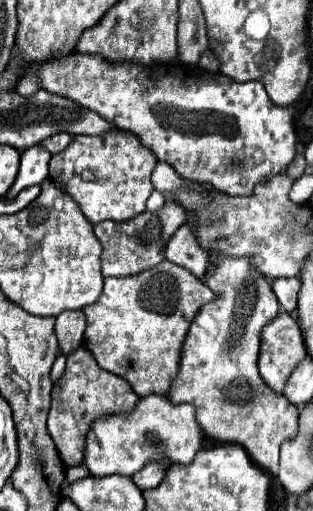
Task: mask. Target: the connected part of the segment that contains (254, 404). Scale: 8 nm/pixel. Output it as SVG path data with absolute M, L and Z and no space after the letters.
M221 257L217 265L207 275L205 283L217 293L217 299L203 305L191 323L183 345L183 357L179 365L179 375L167 393L173 403L191 403L197 407L197 423L203 427L205 435L223 443L237 443L247 449L251 459L277 475L279 469L279 447L297 435L297 407L289 403L283 395L271 391L259 375L257 357L261 343L261 329L279 313L279 301L271 291L271 279L259 275L247 257Z

